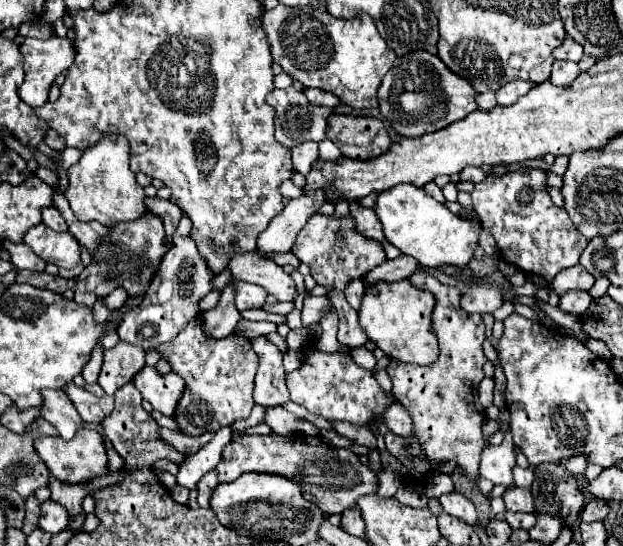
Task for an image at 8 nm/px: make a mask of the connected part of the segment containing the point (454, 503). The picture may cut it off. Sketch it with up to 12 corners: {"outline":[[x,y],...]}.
{"outline":[[451,491],[439,497],[441,507],[467,523],[475,523],[475,505]]}

